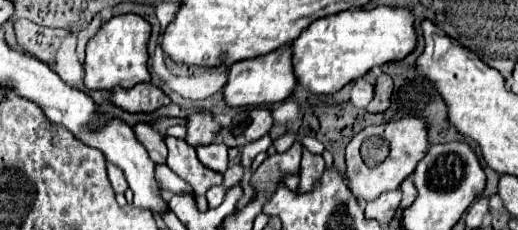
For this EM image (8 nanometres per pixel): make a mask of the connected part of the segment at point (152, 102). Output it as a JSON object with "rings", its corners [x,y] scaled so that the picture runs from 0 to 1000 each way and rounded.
{"rings":[[[270,361],[255,387],[232,387],[228,378],[224,396],[216,396],[216,439],[224,457],[232,457],[236,474],[259,491],[259,483],[274,483],[274,474],[286,474],[286,465],[293,483],[301,465],[324,457],[328,422],[313,387],[297,378],[293,361]]]}

